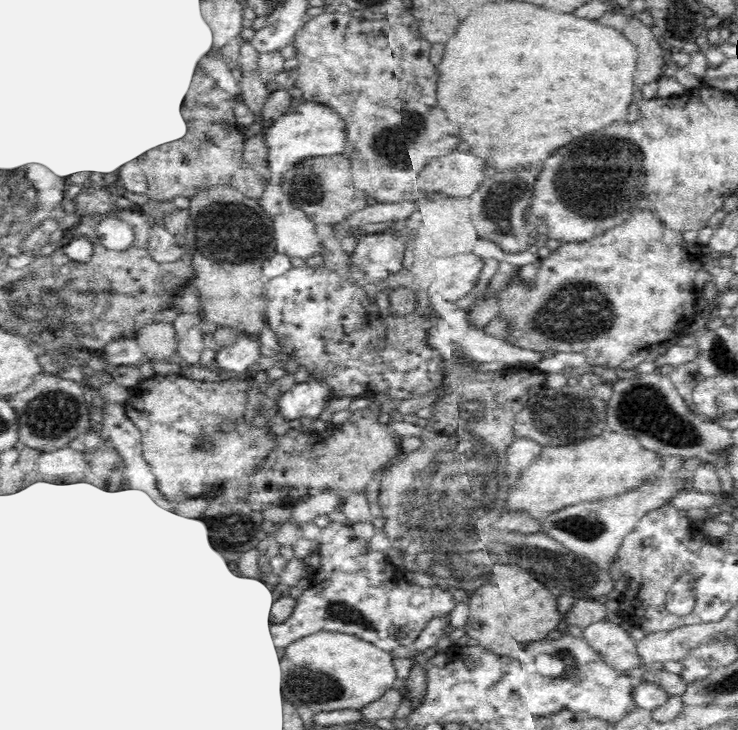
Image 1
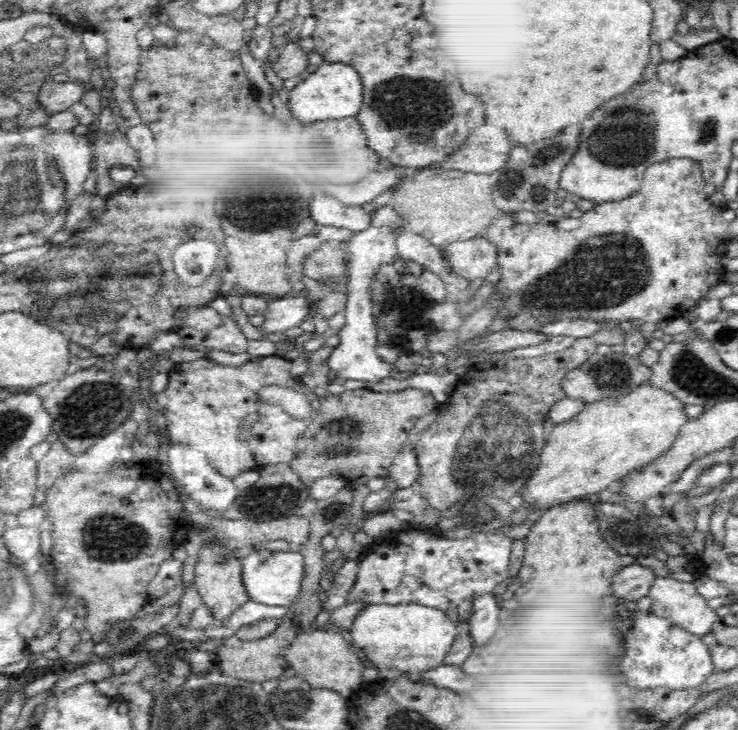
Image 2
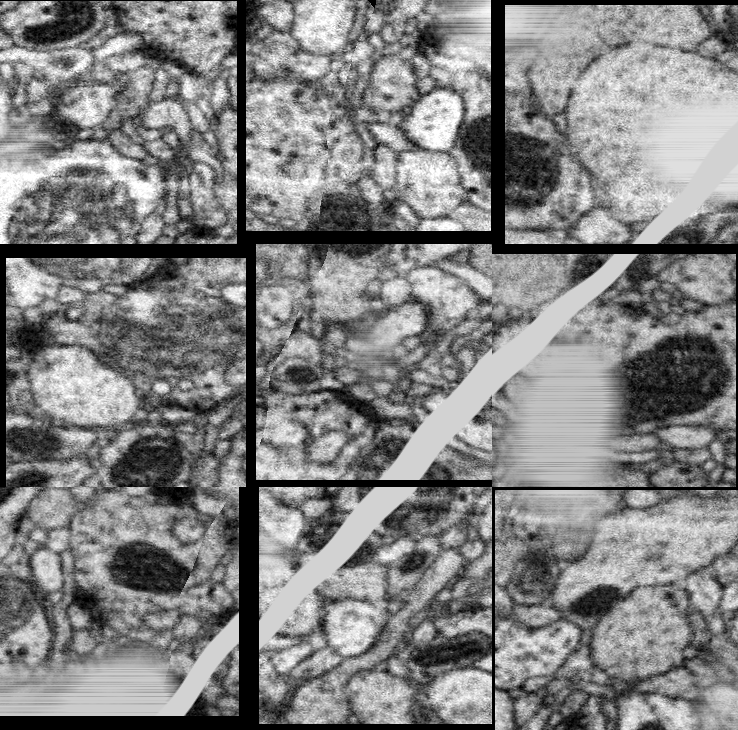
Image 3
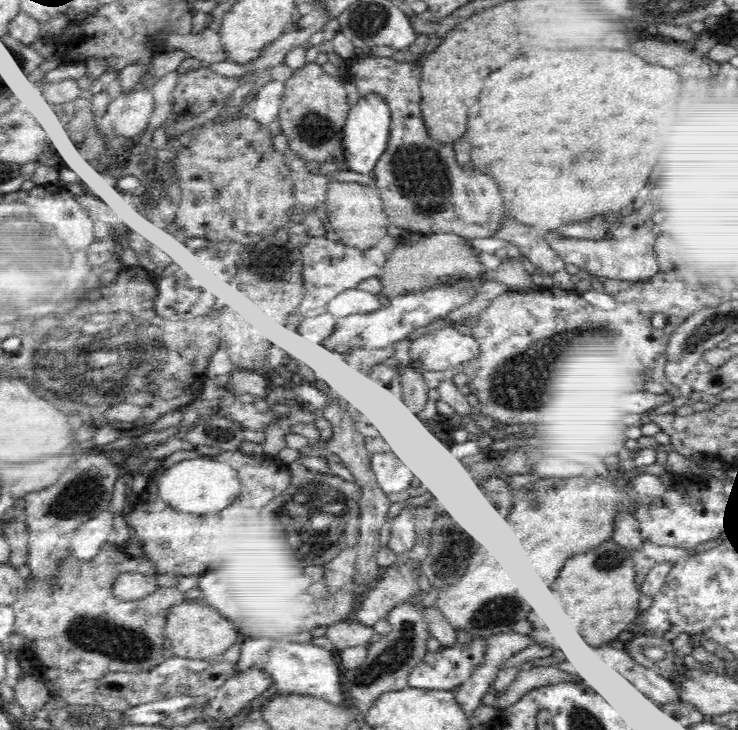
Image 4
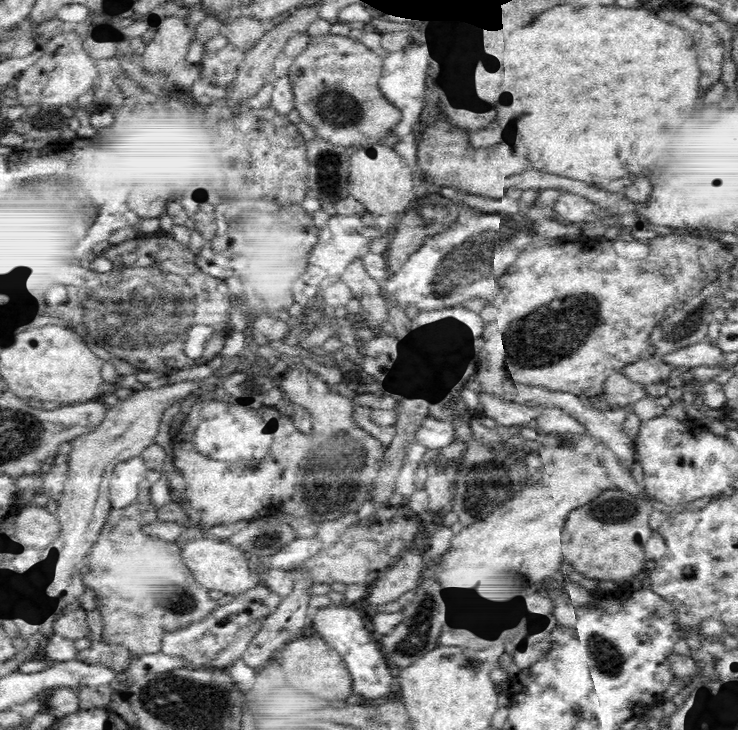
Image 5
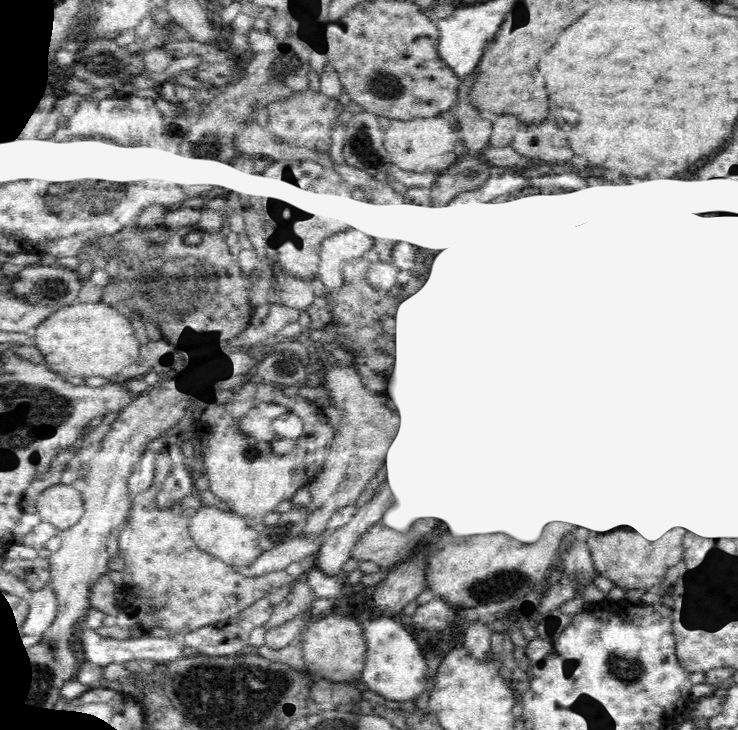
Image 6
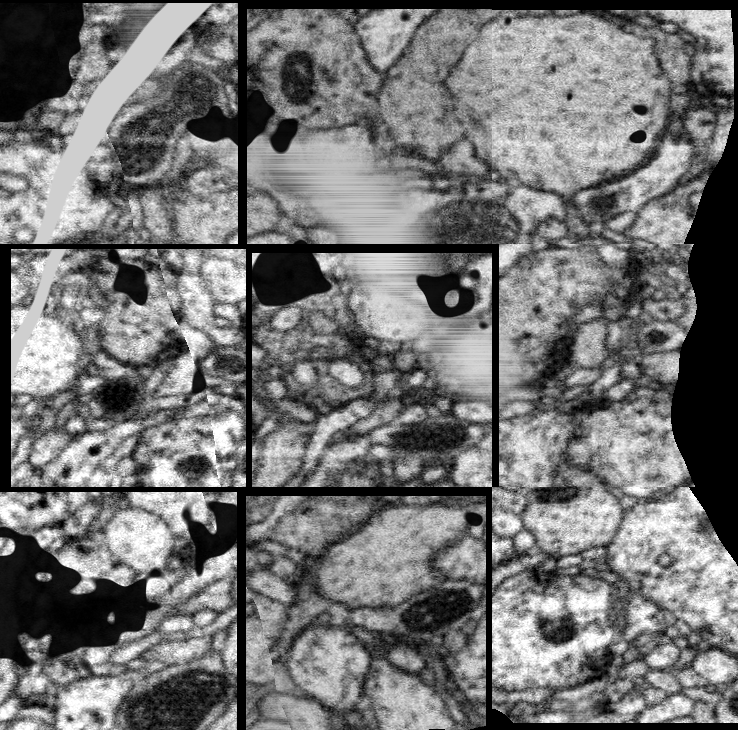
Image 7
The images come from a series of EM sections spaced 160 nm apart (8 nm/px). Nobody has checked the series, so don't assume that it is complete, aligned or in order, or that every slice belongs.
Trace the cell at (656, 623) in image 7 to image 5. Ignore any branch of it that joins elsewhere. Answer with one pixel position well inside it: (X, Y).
(617, 656)

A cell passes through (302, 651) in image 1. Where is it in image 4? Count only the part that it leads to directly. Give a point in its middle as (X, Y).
(425, 729)

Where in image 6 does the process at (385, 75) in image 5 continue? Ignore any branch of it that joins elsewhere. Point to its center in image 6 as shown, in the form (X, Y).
(462, 36)

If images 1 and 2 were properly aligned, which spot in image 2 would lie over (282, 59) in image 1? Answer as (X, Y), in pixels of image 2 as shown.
(287, 25)

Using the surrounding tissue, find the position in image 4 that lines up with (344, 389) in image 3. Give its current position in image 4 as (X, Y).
(263, 439)

